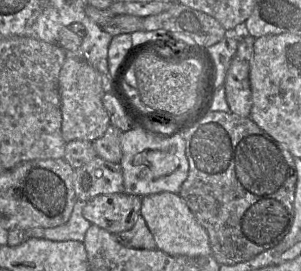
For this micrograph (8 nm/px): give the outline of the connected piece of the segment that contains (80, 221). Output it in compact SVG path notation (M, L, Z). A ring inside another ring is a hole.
M77 199L70 219L54 228L31 228L25 230L25 238L43 238L52 241L74 240L84 242L85 234L91 223L82 214L84 202Z

